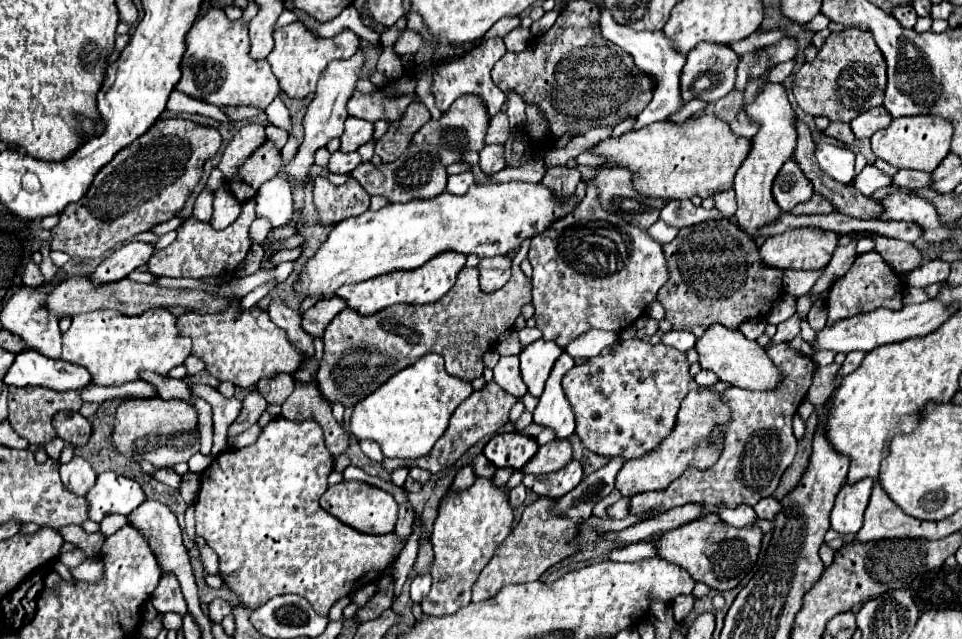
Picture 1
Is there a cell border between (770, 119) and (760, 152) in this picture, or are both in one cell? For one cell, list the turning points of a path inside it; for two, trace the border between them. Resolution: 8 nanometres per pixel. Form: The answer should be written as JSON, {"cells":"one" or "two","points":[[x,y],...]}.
{"cells":"one","points":[[767,136]]}

